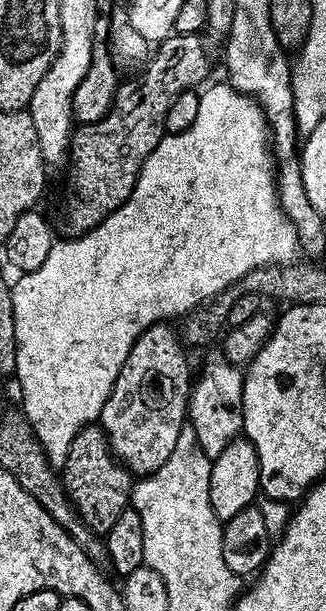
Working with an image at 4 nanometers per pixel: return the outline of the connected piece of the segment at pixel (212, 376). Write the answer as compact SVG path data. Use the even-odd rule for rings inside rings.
M214 349L208 350L210 352L206 356L200 380L191 387L186 413L199 446L211 460L216 459L229 443L239 437L244 425L244 408L241 406L244 397L243 371L229 363L221 349Z

